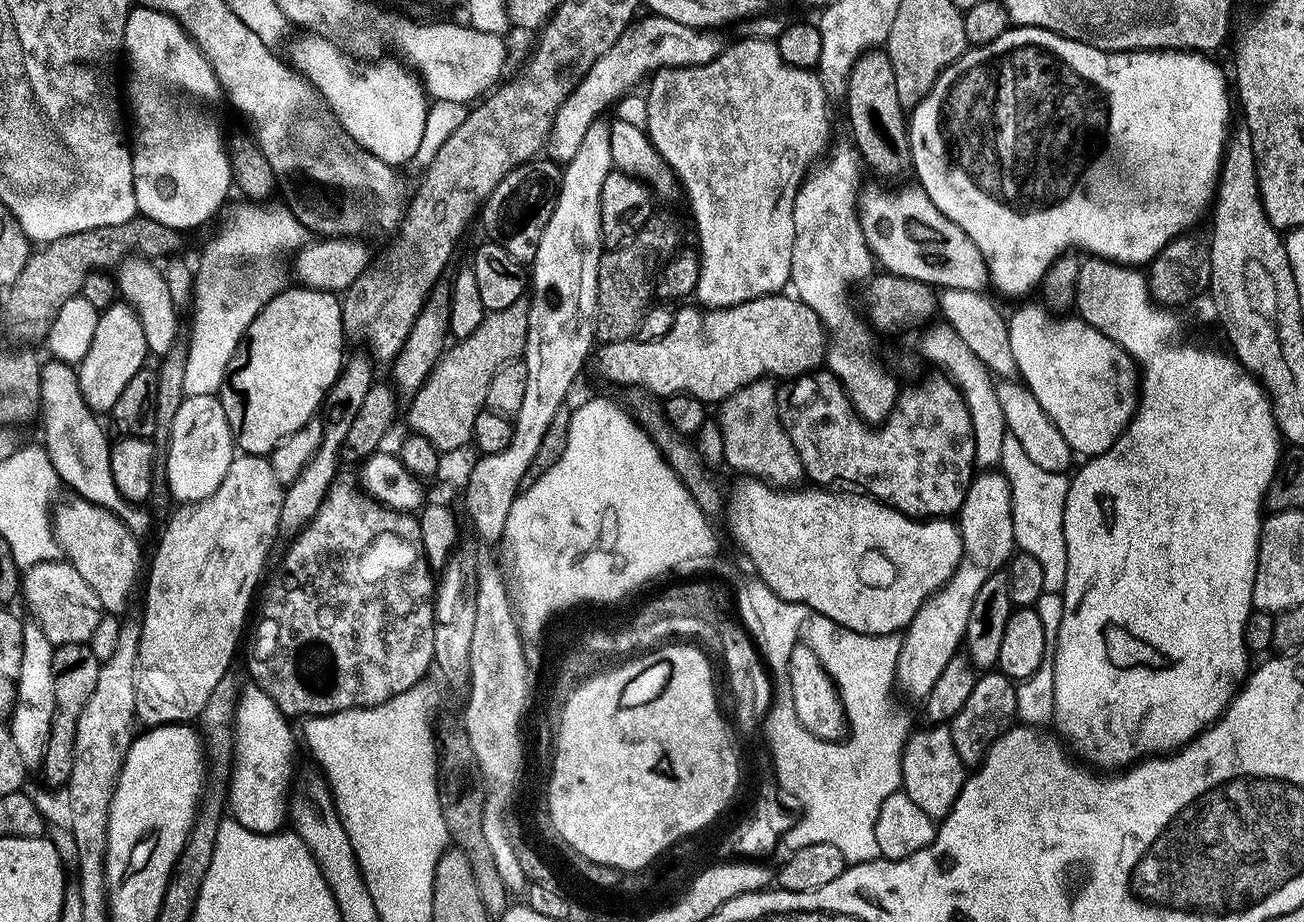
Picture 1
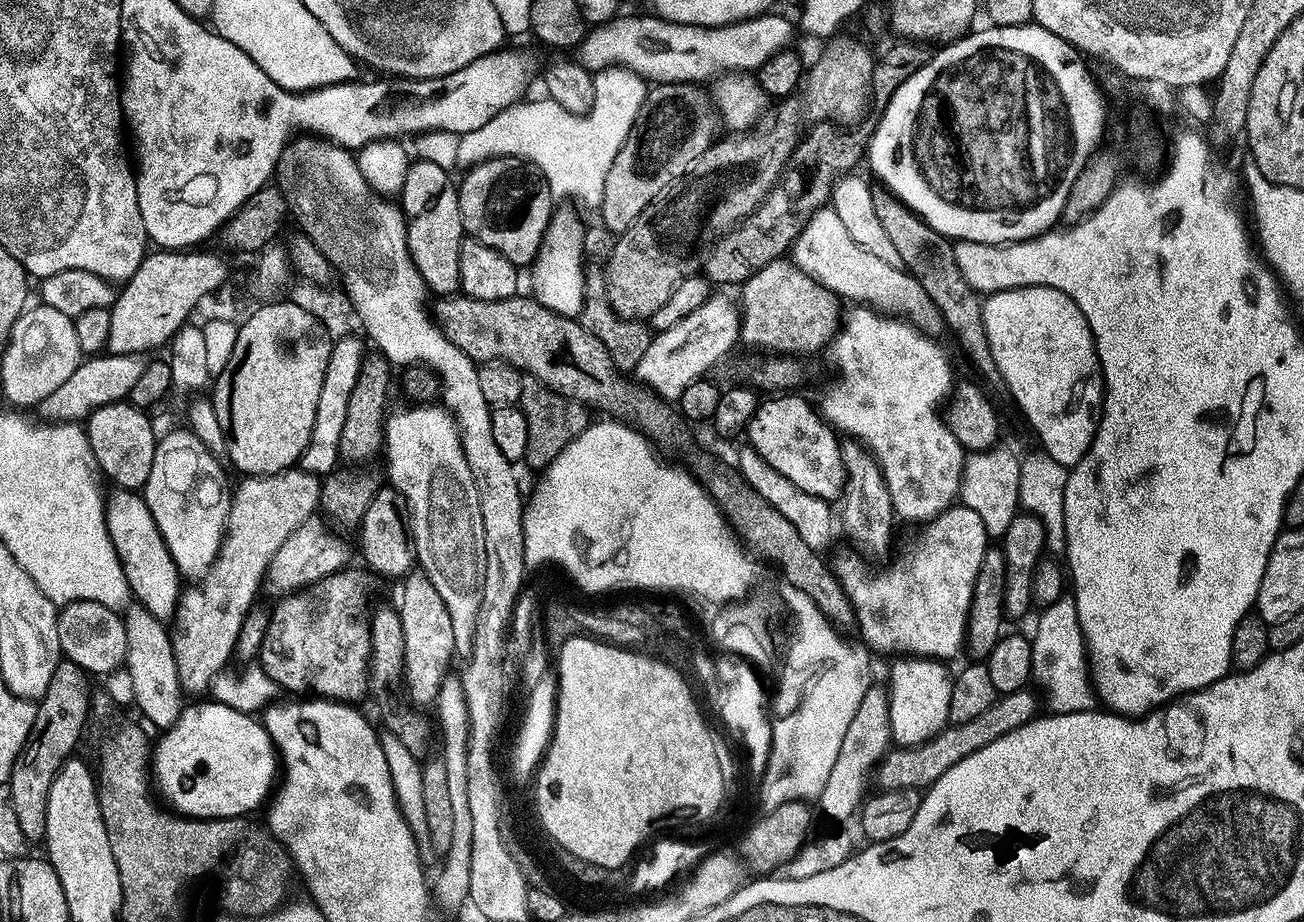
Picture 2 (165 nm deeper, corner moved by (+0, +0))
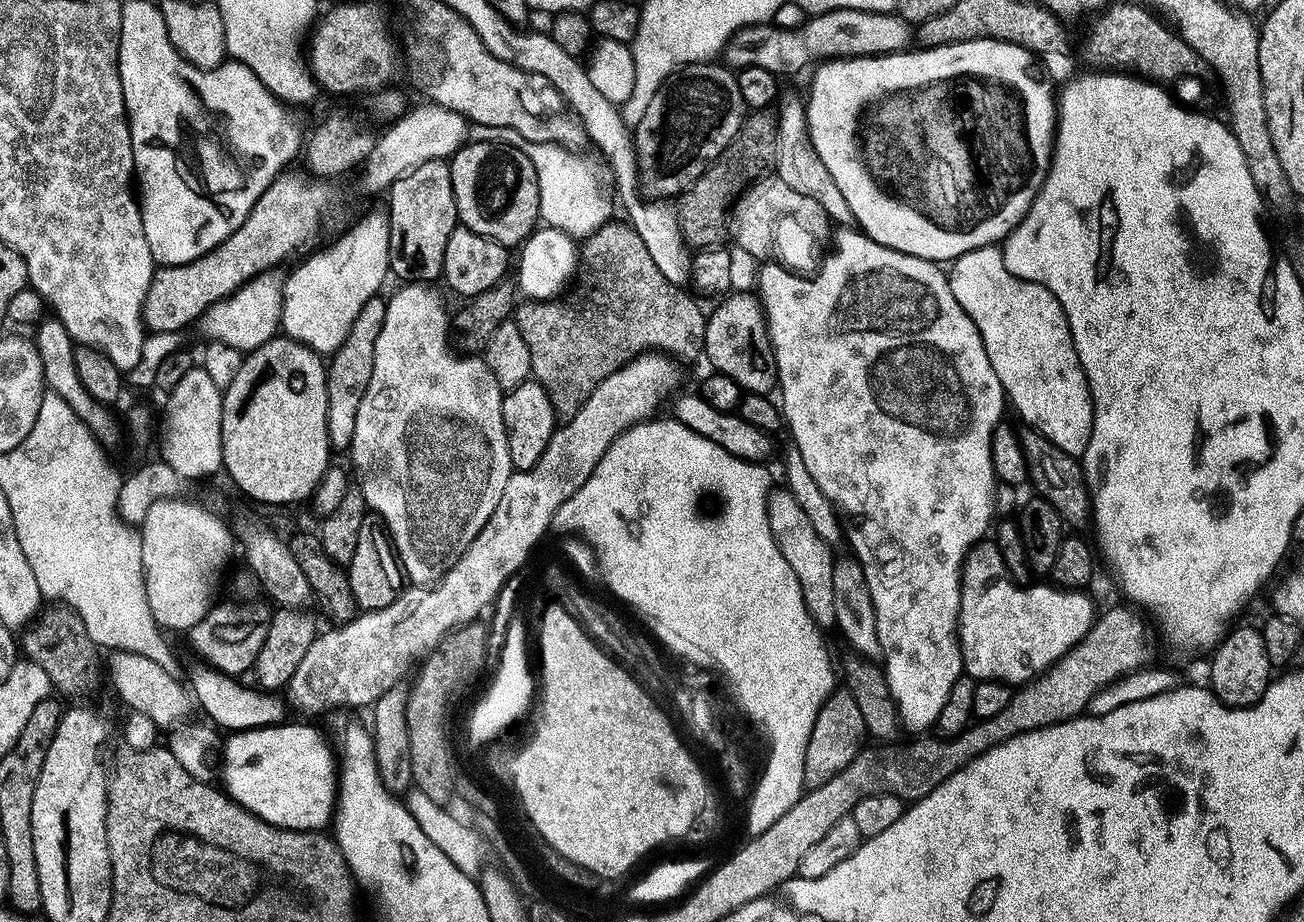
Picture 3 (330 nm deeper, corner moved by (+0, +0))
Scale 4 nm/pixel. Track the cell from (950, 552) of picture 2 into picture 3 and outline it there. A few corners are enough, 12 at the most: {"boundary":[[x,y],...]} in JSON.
{"boundary":[[985,538],[960,574],[973,680],[1027,684],[1098,615],[1084,590],[1021,586]]}

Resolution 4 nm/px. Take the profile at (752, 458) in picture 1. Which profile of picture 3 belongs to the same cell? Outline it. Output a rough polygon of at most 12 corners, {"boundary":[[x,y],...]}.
{"boundary":[[787,487],[768,525],[816,627],[830,629],[834,555]]}

